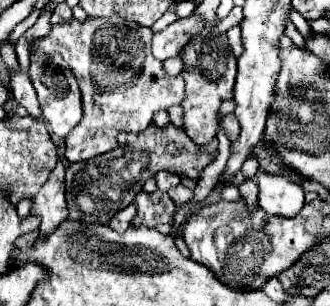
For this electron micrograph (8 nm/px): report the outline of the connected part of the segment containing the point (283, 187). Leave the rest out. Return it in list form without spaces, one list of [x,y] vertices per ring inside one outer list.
[[[257,174],[259,184],[259,206],[273,216],[293,218],[301,212],[305,204],[305,194],[301,186],[289,182],[287,178],[277,178],[271,174]]]

